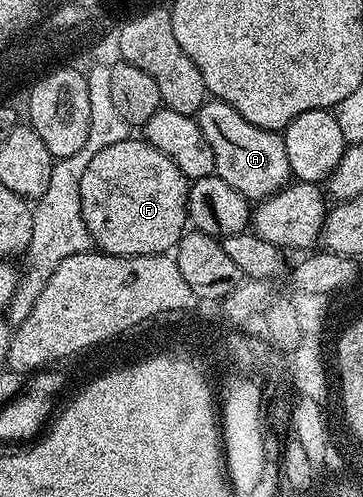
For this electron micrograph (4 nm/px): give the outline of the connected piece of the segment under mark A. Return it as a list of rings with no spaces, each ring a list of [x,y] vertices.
[[[218,99],[206,101],[197,120],[205,139],[209,139],[209,147],[213,147],[214,176],[225,179],[225,183],[241,191],[243,197],[258,203],[265,197],[272,197],[292,180],[282,132],[249,123],[232,105]]]

